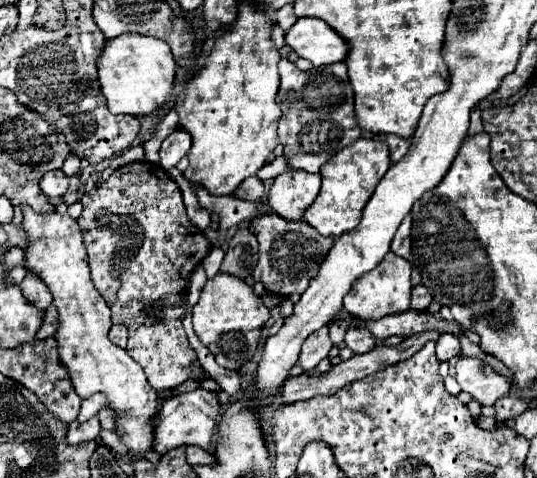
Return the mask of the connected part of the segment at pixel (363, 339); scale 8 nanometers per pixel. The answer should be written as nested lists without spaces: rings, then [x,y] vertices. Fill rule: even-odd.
[[[349,326],[347,334],[345,334],[345,344],[355,354],[363,354],[363,352],[367,352],[367,350],[371,350],[375,346],[375,338],[373,338],[373,334],[367,328]]]

